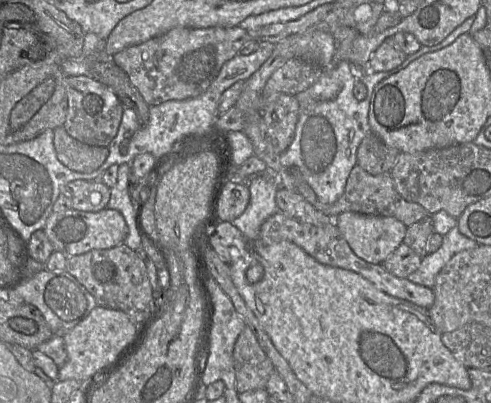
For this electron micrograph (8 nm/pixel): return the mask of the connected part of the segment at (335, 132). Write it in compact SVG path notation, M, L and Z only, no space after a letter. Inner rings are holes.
M475 16L466 19L437 45L421 46L417 52L408 55L402 64L390 71L365 75L364 69L356 69L355 72L354 67L347 61L324 68L321 77L311 87L295 95L299 103L299 117L292 143L280 154L281 165L284 168L297 167L320 202L336 202L344 193L348 176L357 164L357 150L361 141L372 133L368 115L370 98L375 86L422 55L439 51L453 43L460 35L469 33L474 20ZM358 78L367 89L367 95L362 101L358 101L353 95Z

